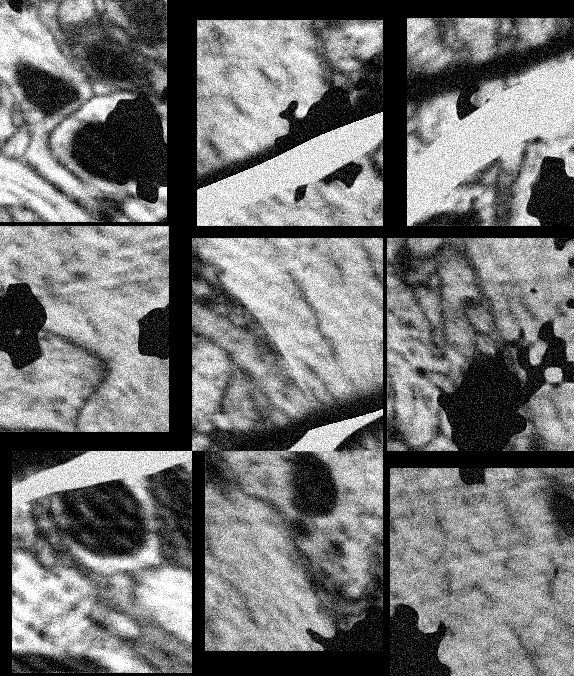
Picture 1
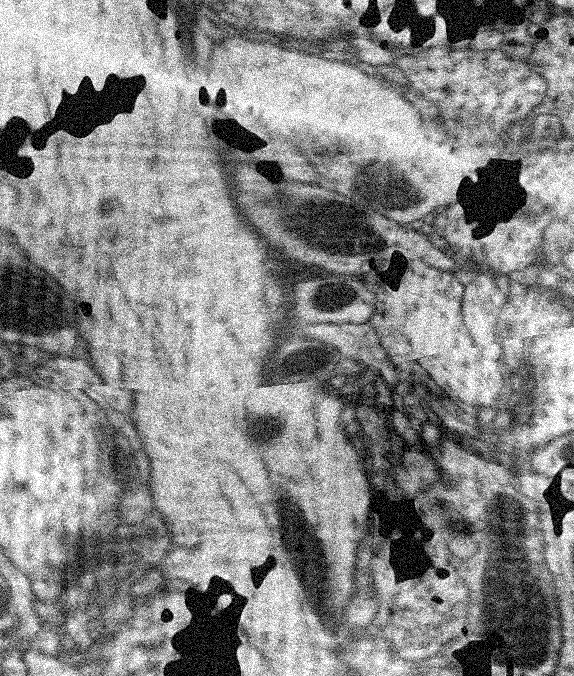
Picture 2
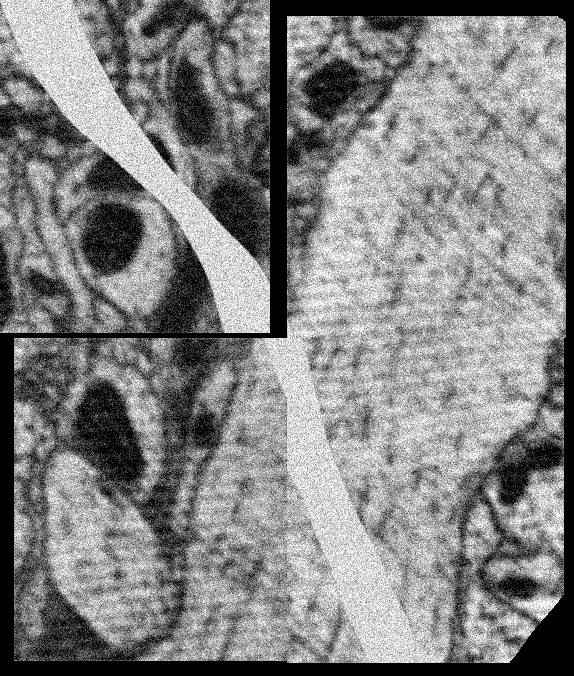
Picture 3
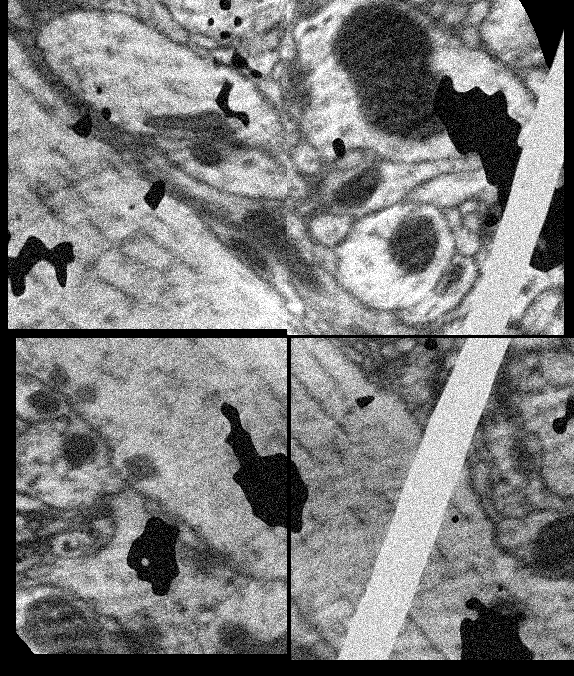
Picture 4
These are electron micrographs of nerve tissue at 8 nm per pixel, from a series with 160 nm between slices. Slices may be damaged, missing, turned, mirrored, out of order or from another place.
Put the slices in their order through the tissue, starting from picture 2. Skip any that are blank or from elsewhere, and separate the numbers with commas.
2, 4, 3, 1

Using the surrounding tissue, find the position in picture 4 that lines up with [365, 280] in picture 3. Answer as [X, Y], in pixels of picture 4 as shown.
[303, 389]

